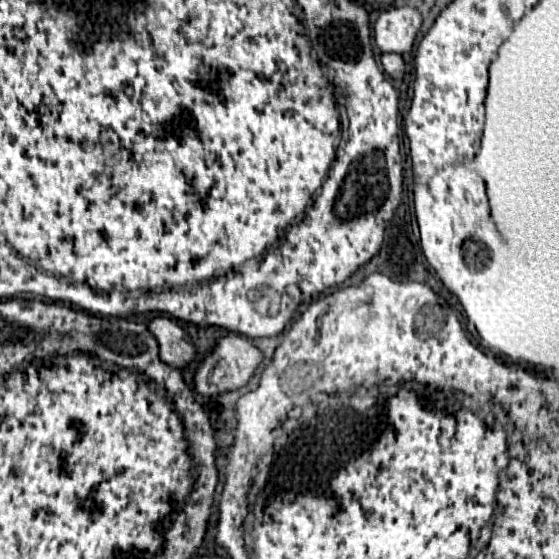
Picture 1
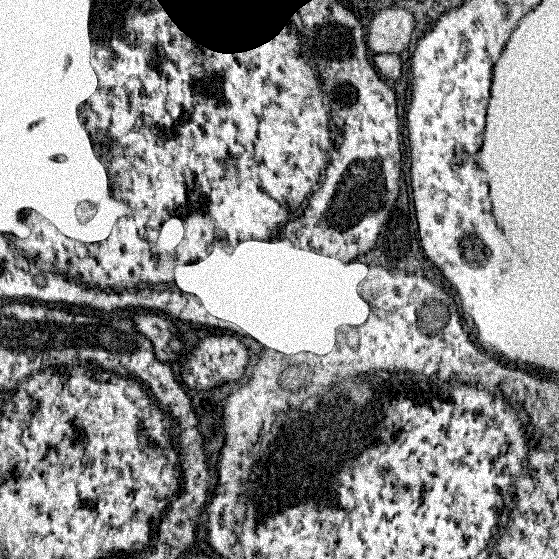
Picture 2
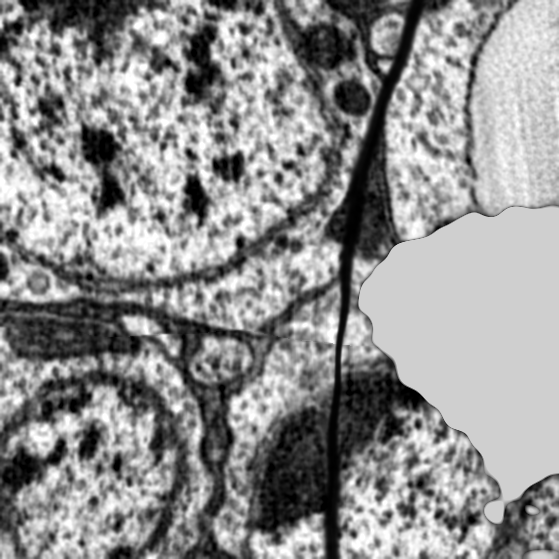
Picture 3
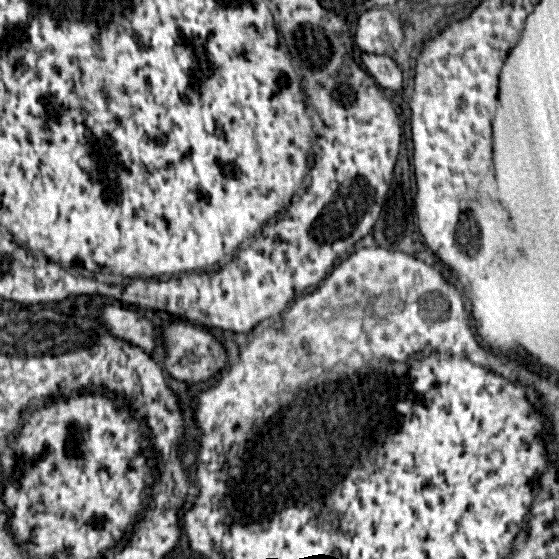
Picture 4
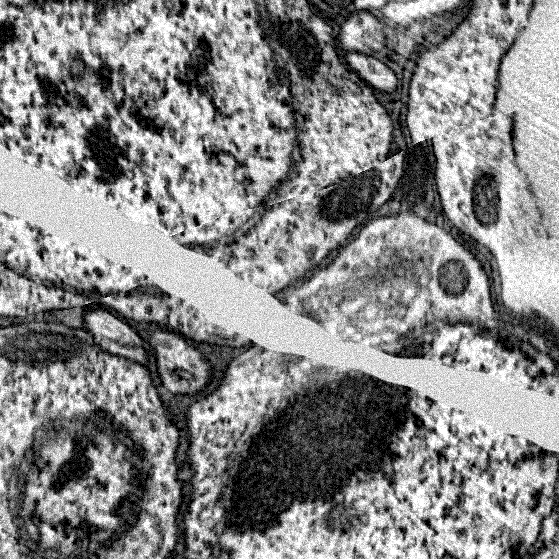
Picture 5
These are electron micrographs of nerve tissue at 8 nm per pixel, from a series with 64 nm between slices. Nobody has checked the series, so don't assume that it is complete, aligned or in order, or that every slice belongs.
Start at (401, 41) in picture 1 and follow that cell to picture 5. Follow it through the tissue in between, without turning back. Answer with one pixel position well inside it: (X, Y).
(361, 33)

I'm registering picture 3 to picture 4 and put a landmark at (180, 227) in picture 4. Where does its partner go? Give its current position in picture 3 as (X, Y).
(177, 228)

